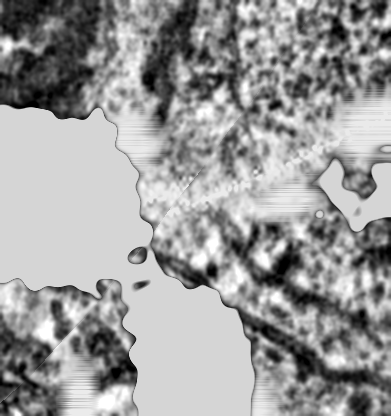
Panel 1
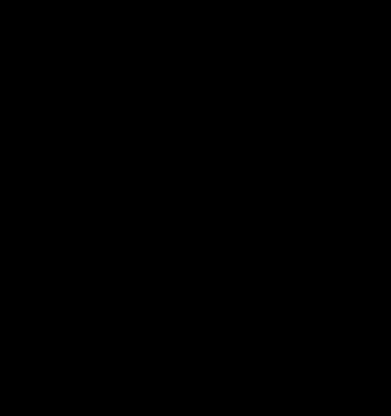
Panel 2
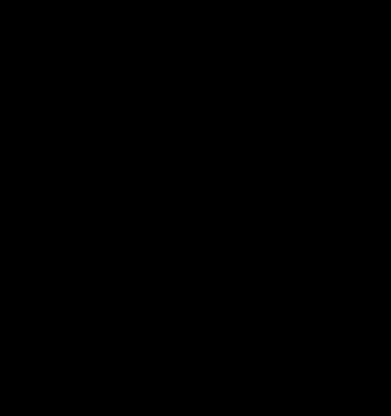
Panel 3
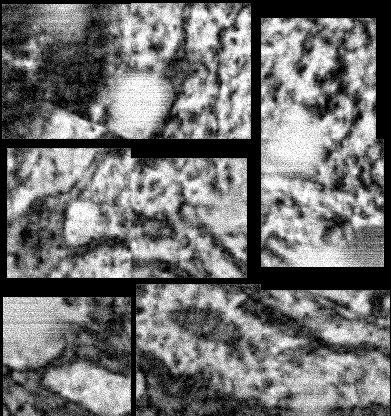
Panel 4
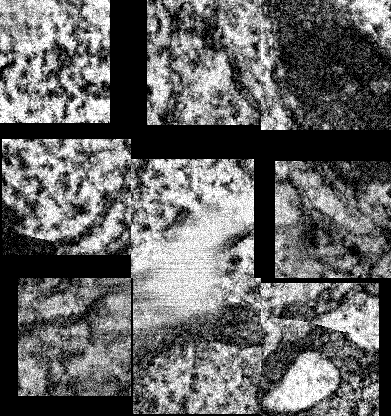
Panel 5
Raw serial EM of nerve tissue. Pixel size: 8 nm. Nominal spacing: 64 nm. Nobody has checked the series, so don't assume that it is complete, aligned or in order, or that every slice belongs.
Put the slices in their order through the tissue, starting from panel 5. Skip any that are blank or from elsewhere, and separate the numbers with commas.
5, 4, 1

